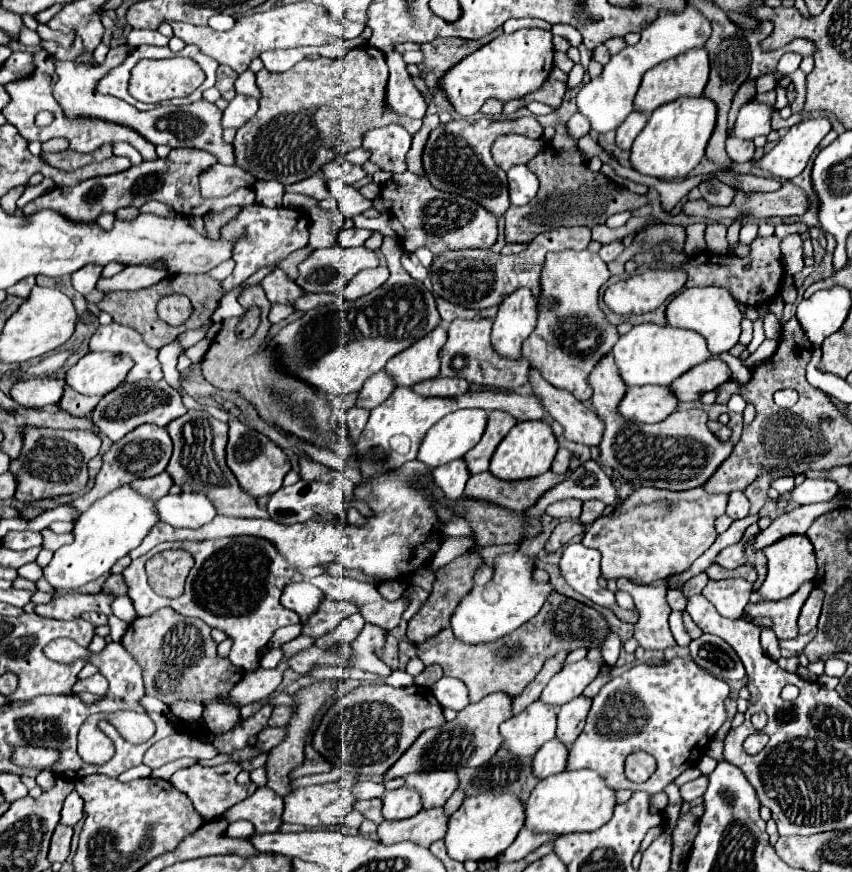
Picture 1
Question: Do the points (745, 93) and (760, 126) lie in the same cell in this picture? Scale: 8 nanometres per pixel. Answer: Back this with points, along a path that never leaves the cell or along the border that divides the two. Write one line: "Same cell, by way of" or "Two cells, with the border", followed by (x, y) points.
Two cells, with the border (729, 134), (732, 131), (732, 128), (734, 128), (736, 118), (738, 118), (738, 112), (740, 112), (740, 108), (742, 108), (744, 104), (753, 100)

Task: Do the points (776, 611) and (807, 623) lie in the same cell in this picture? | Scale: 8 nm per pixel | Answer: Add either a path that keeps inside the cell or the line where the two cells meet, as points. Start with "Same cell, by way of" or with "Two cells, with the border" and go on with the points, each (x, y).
Two cells, with the border (799, 633), (797, 621), (802, 606), (804, 605), (804, 602), (808, 599), (810, 592), (815, 587)

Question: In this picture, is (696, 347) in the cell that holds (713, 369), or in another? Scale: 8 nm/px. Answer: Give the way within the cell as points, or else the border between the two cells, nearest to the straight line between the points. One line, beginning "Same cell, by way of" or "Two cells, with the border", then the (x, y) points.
Two cells, with the border (669, 387), (674, 380), (683, 376), (688, 370), (712, 358), (719, 358), (719, 360), (727, 364), (731, 371), (731, 380)

